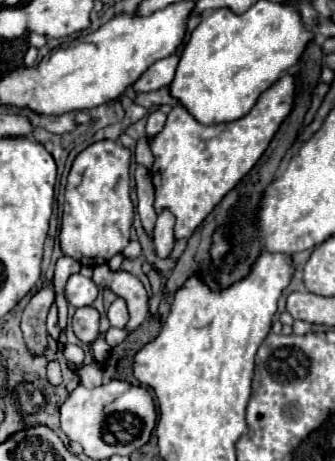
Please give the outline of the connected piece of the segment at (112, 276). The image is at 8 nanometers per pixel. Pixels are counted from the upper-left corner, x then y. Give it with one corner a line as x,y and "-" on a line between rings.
97,265
93,269
93,281
99,287
113,289
119,297
127,301
129,315
131,315
127,323
129,331
137,329
149,317
149,295
143,283
135,275
125,271
111,271
107,265

